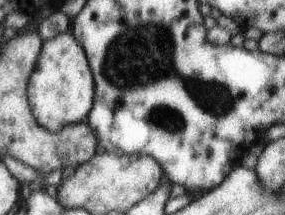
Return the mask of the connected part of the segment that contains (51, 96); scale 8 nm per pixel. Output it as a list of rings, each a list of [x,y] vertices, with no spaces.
[[[71,31],[44,42],[42,55],[31,73],[27,88],[30,109],[44,129],[53,133],[62,132],[64,128],[86,121],[95,100],[95,81],[86,52]]]

